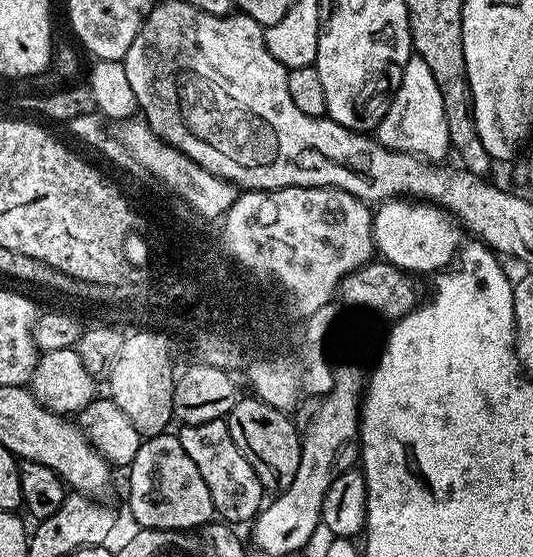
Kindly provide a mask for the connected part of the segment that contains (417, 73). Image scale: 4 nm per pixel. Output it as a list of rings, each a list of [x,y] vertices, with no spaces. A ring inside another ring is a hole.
[[[413,55],[408,58],[402,83],[379,127],[374,130],[374,137],[385,149],[409,153],[425,161],[440,163],[445,160],[444,156],[449,156],[452,144],[446,127],[446,107],[442,107],[442,91],[438,91],[434,74],[420,57]]]

